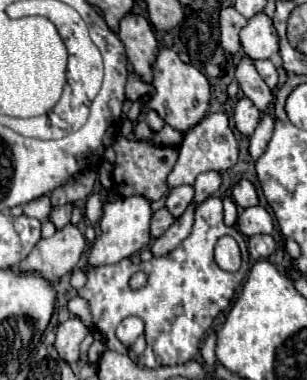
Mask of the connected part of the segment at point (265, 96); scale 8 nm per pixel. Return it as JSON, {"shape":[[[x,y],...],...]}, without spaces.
{"shape":[[[245,54],[237,62],[237,66],[235,66],[235,78],[237,78],[243,94],[263,112],[269,106],[269,102],[273,100],[273,94],[267,88],[267,84],[263,82],[263,78],[257,74],[257,68],[253,64],[253,58],[249,58]]]}

